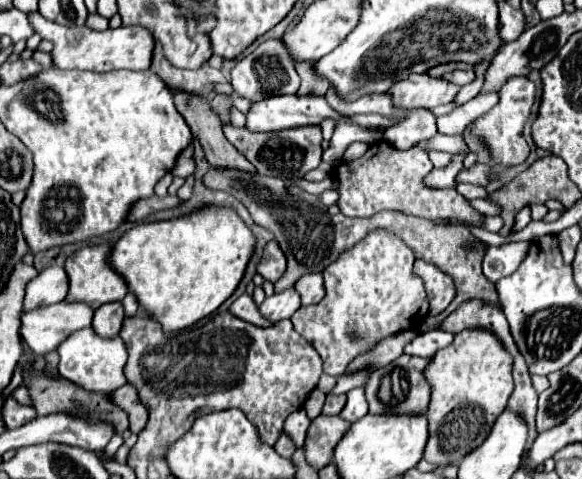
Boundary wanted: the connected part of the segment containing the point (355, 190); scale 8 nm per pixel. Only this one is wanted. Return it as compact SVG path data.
M382 141L370 145L366 155L358 161L348 163L350 173L346 175L346 163L336 169L336 177L340 181L338 207L346 217L368 219L380 211L400 211L406 215L430 219L430 221L460 221L472 227L484 225L484 215L478 213L464 201L462 195L454 187L450 189L434 189L424 183L424 177L432 171L432 163L428 153L422 147L412 147L408 151L400 151L390 143Z

